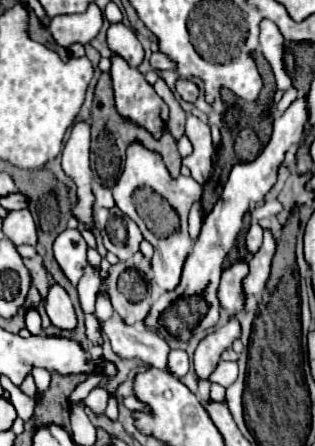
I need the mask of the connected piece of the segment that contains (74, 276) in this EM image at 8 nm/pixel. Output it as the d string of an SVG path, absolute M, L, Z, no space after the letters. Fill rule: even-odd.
M78 228L64 230L54 242L54 258L60 264L66 278L74 286L78 284L78 280L84 274L84 268L88 266L86 250L88 250L88 246L86 246L86 242L84 242Z

